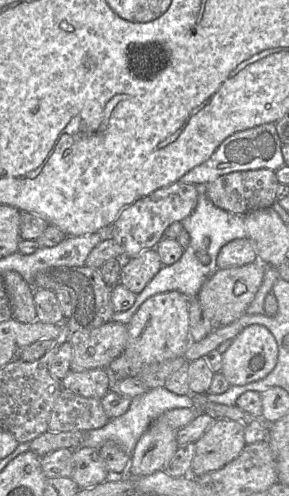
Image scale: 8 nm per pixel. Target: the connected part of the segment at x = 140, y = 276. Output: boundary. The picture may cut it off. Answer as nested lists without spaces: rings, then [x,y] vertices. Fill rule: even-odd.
[[[155,248],[145,250],[131,258],[124,258],[119,283],[131,292],[139,294],[162,266]]]

